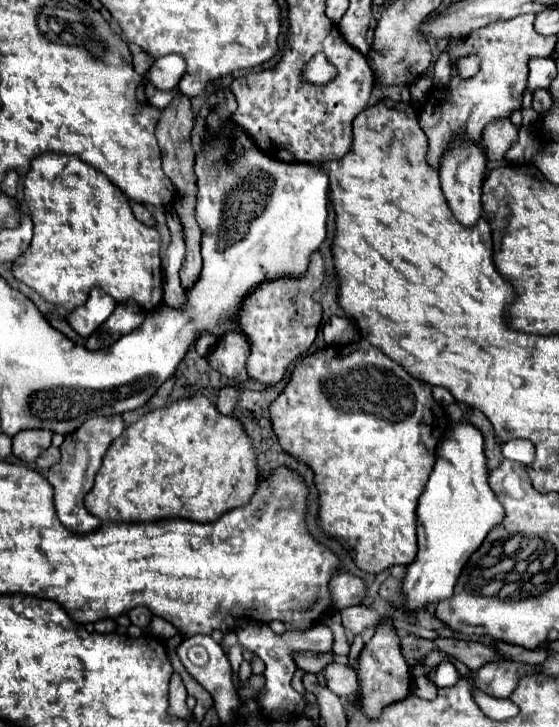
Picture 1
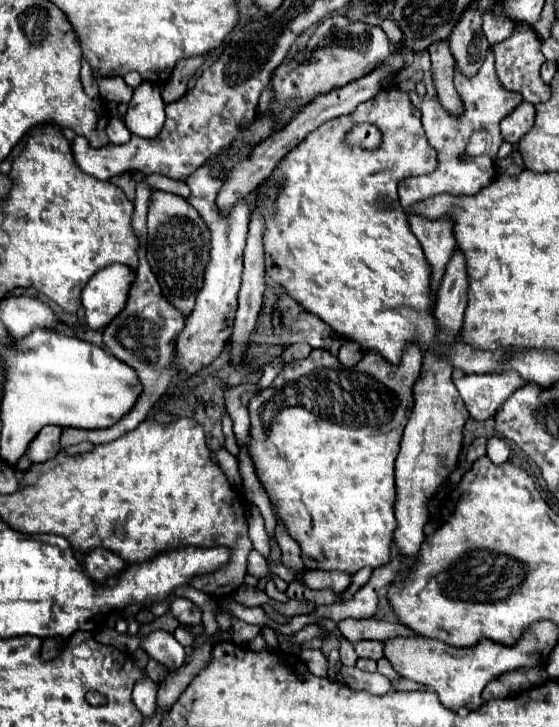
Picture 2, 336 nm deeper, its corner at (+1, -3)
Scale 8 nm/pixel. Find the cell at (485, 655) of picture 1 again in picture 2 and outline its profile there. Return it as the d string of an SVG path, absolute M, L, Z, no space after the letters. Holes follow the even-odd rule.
M359 641L353 647L355 647L355 653L363 659L379 661L383 657L383 643L379 643L379 641Z

